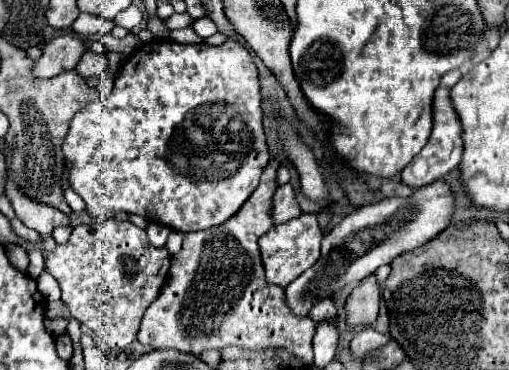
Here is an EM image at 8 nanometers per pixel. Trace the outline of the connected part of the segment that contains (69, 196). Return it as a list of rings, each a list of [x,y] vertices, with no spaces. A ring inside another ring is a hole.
[[[68,188],[66,190],[66,202],[70,204],[70,208],[74,210],[74,212],[82,212],[84,208],[86,208],[86,204],[84,204],[84,200],[72,190],[72,188]]]

